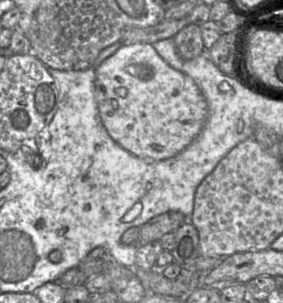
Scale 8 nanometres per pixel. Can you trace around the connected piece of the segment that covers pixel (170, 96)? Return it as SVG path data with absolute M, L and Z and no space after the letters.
M152 44L122 45L95 71L95 102L110 137L132 155L149 161L172 158L183 151L201 132L208 114L206 99L195 81L169 66Z

